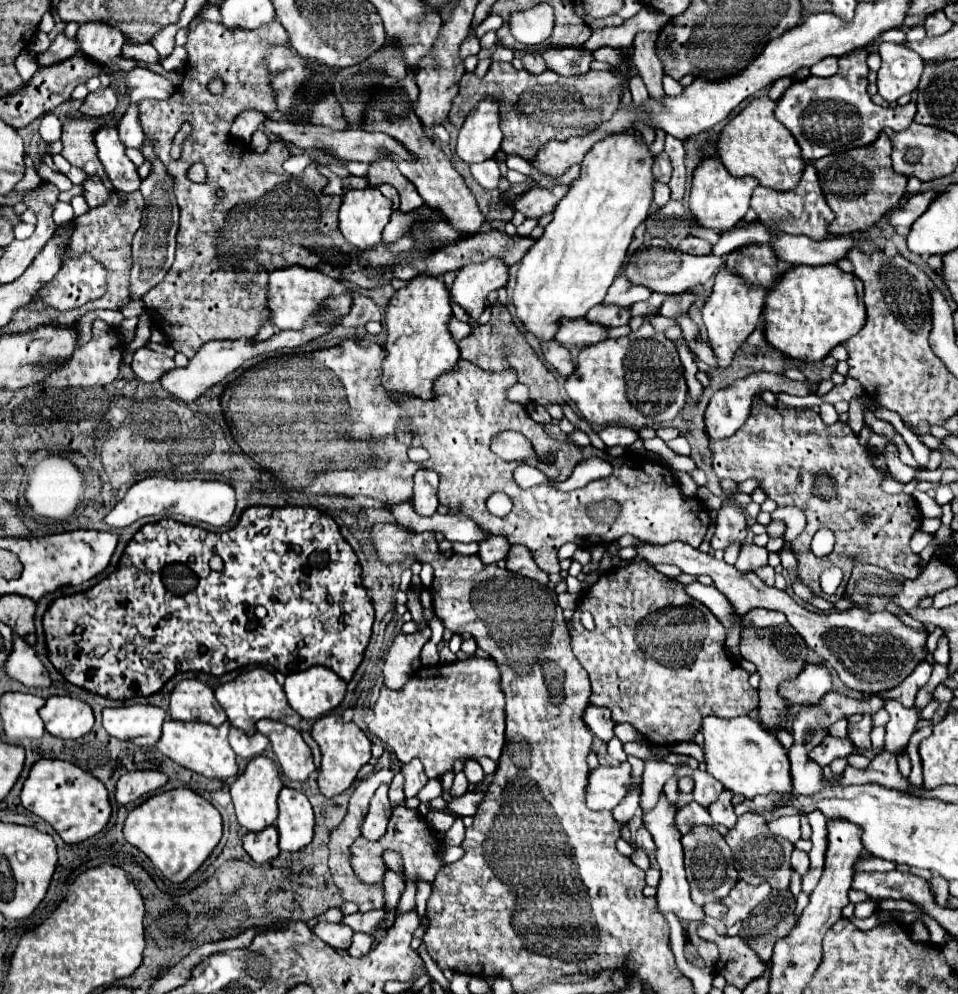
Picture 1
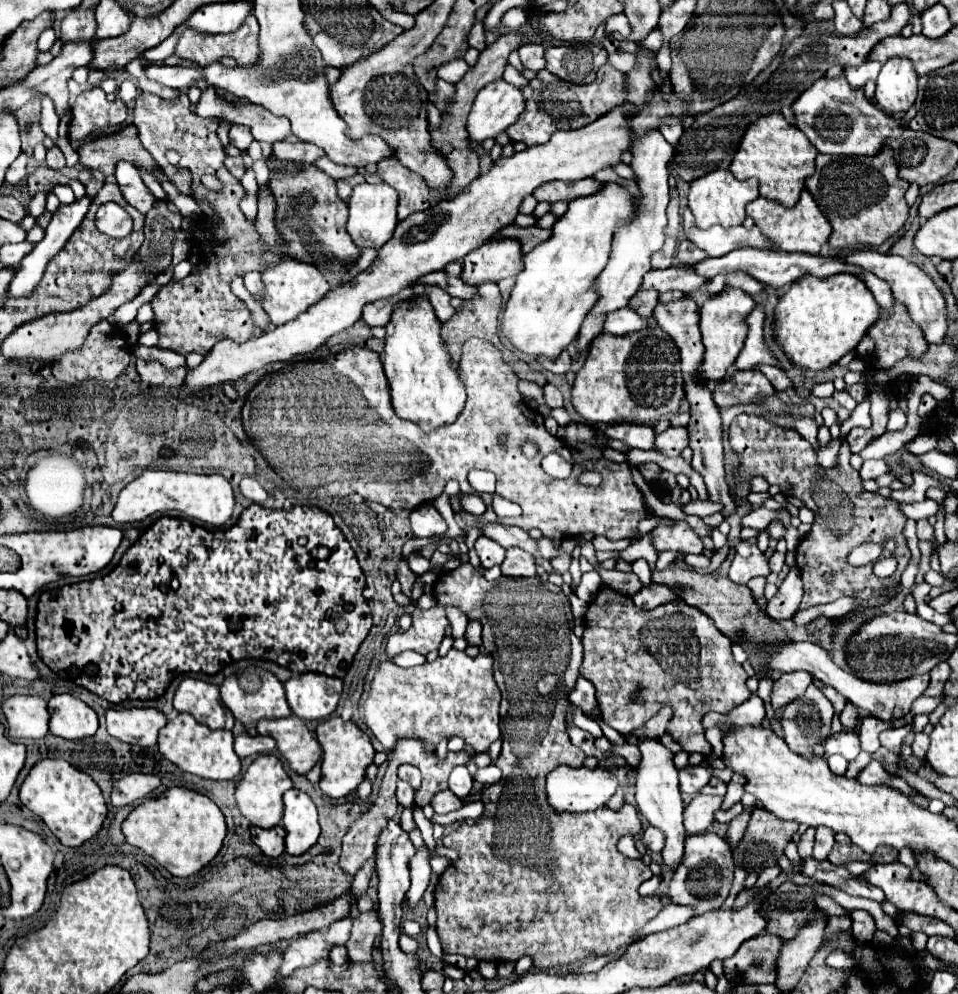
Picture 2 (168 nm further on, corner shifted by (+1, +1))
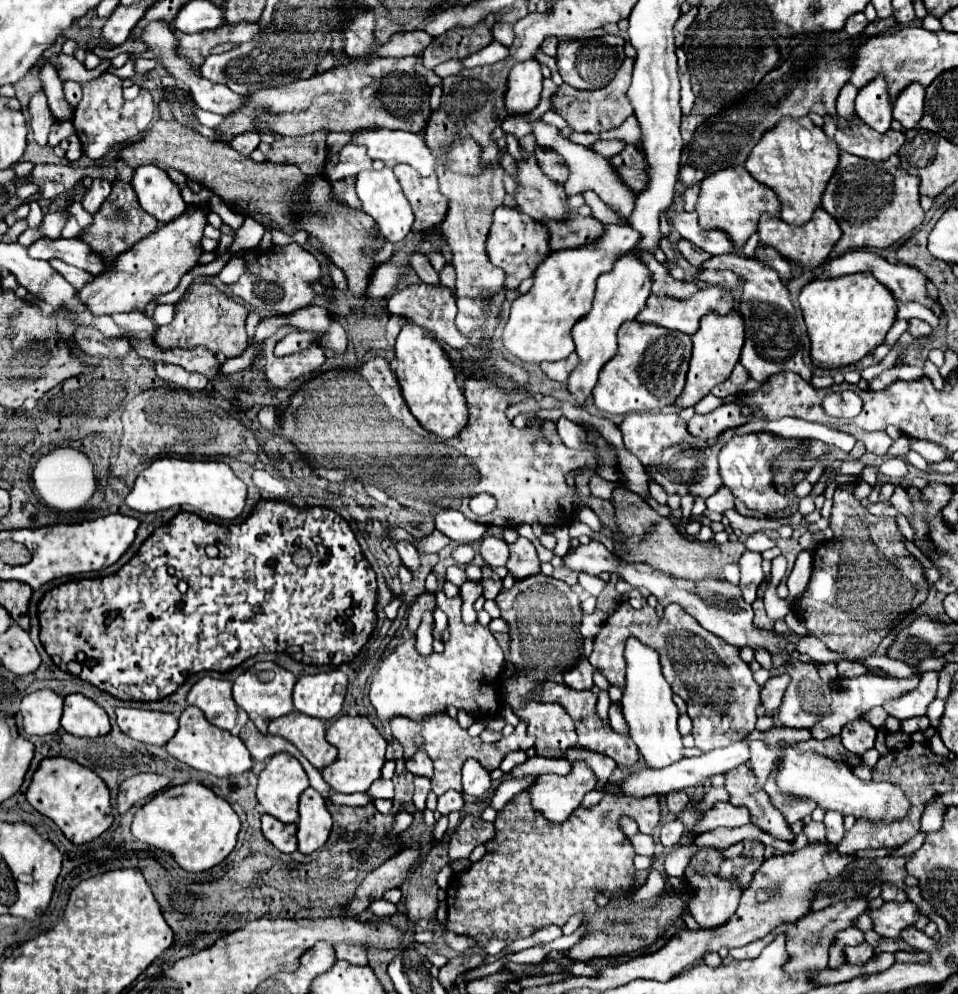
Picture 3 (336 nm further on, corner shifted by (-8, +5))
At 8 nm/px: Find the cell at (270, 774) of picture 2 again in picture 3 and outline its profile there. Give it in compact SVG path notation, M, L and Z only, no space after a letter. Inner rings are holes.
M274 754L258 776L256 798L266 814L288 824L298 820L298 798L308 786L308 776L292 754Z

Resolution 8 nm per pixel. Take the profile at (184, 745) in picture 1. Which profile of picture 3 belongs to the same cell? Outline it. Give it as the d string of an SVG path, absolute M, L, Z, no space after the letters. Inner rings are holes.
M188 706L182 716L180 716L180 728L178 732L174 734L174 738L166 744L166 750L170 756L174 756L176 760L196 768L196 770L202 770L202 772L208 772L212 776L234 776L234 774L242 774L246 770L252 768L252 758L250 758L250 752L246 750L244 742L240 740L240 736L234 736L230 732L224 732L220 728L214 728L214 724L210 724L202 710L194 708L194 706Z

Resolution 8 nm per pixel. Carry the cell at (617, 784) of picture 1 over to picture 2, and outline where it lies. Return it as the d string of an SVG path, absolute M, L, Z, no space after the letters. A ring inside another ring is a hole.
M559 766L547 776L547 798L549 806L557 812L587 812L595 810L607 804L607 800L615 794L617 790L617 778L611 770L597 766L597 768L569 768L569 766Z

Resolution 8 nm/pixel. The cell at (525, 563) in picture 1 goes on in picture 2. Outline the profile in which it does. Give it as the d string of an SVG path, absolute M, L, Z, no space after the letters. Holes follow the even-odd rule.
M509 548L501 572L509 578L535 578L535 558L521 548Z

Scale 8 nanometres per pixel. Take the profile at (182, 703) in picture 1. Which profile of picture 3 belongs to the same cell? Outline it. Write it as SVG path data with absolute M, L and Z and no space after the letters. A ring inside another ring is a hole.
M204 676L190 688L186 702L190 706L200 708L214 726L228 730L236 736L249 720L248 714L232 700L230 680L216 680L216 678Z

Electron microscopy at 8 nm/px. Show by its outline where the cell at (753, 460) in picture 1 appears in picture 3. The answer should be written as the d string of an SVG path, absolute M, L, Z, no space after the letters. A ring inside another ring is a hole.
M856 482L836 486L830 516L834 538L816 544L810 584L794 606L810 636L816 636L828 650L846 654L850 660L870 656L896 620L902 618L900 614L916 610L928 596L922 564L908 552L906 538L896 520L884 520L862 510L854 488Z

